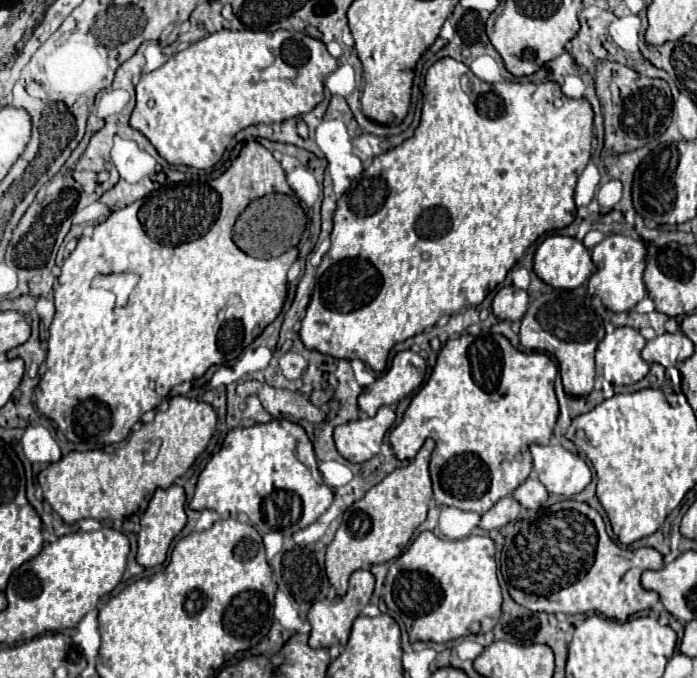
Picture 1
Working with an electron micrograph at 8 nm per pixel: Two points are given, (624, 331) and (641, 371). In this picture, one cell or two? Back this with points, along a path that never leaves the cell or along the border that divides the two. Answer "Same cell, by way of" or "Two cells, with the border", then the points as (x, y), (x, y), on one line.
Same cell, by way of (628, 339), (628, 364), (637, 371)

